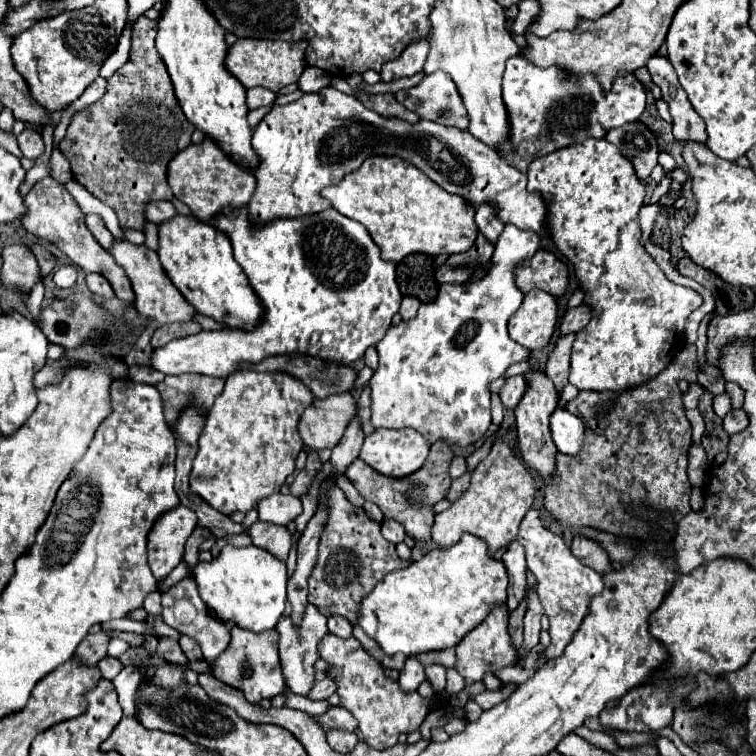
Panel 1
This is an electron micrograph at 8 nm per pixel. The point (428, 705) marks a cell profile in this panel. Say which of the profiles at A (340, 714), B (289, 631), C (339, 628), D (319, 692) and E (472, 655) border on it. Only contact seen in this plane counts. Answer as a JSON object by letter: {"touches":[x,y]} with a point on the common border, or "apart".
{"A":{"touches":[350,714]},"B":{"touches":[319,644]},"C":{"touches":[339,636]},"D":{"touches":[334,680]},"E":"apart"}

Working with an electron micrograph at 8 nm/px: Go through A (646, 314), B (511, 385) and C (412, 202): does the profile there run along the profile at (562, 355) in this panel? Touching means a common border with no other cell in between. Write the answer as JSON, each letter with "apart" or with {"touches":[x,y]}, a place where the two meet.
{"A":{"touches":[570,358]},"B":"apart","C":"apart"}

